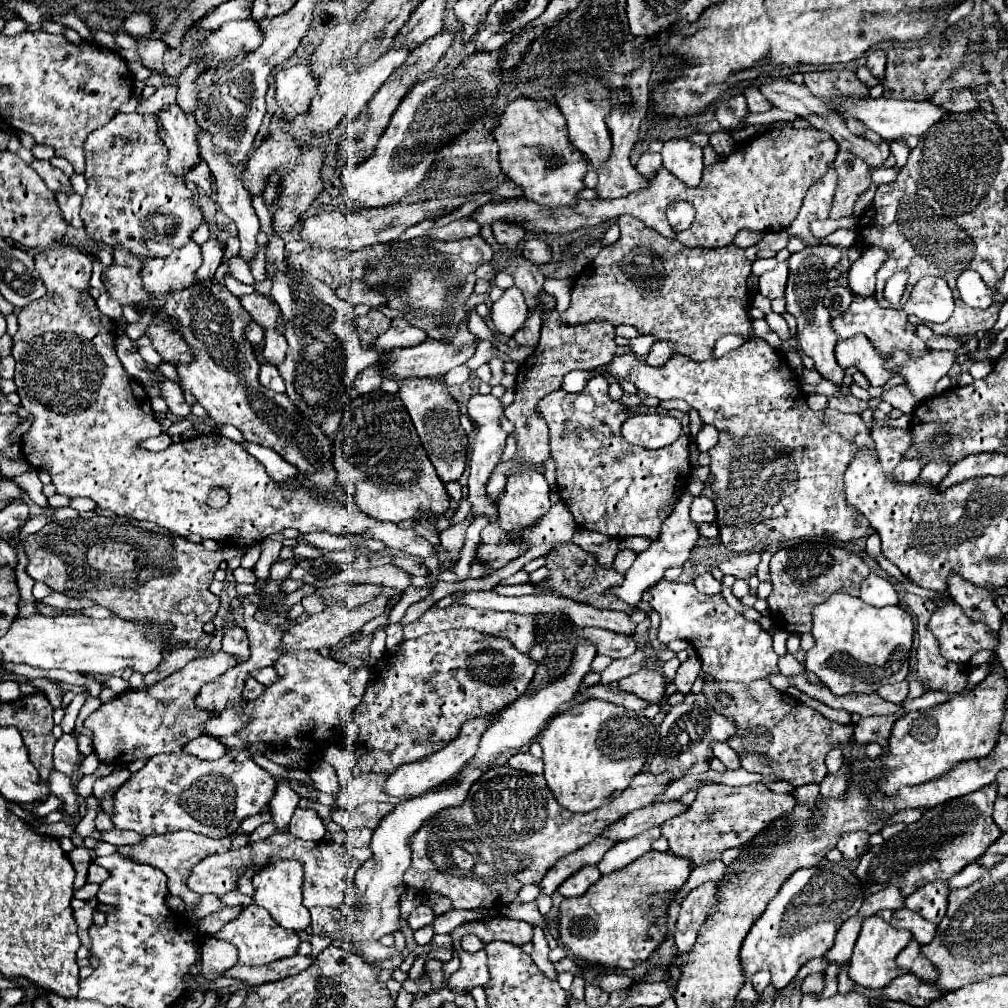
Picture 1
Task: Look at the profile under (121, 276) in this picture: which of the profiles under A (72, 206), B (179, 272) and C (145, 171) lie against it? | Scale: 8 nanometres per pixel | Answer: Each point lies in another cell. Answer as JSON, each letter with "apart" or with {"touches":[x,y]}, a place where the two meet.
{"A":"apart","B":{"touches":[144,285]},"C":{"touches":[131,253]}}

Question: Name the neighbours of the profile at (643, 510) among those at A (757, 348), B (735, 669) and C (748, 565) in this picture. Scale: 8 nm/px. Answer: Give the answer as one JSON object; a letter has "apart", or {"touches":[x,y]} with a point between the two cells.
{"A":{"touches":[584,387]},"B":"apart","C":"apart"}

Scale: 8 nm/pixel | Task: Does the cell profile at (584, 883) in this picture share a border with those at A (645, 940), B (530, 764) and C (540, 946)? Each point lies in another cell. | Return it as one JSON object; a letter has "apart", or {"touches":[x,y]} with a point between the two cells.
{"A":{"touches":[586,891]},"B":"apart","C":"apart"}

